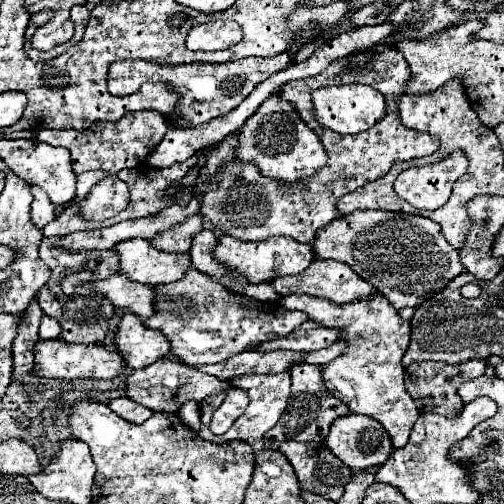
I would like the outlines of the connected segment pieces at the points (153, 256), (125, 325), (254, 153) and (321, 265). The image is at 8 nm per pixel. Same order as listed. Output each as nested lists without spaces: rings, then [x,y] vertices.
[[[126,240],[116,246],[122,266],[120,270],[134,282],[170,284],[186,276],[190,268],[190,254],[158,252],[148,240]]]
[[[126,312],[116,332],[116,348],[130,368],[144,368],[170,352],[170,342],[162,332],[146,328],[140,316]]]
[[[272,92],[260,104],[260,108],[236,132],[236,138],[238,144],[234,148],[234,158],[242,164],[258,166],[262,176],[278,180],[282,184],[294,184],[298,180],[314,176],[328,160],[326,148],[322,148],[318,134],[304,124],[290,102],[282,100],[280,92]]]
[[[316,258],[302,274],[276,278],[272,282],[272,286],[282,296],[306,294],[306,296],[314,296],[314,298],[326,298],[334,304],[346,304],[346,302],[354,302],[354,300],[372,300],[376,296],[376,288],[370,286],[366,280],[362,280],[362,276],[358,276],[350,266],[346,266],[344,262],[338,262],[338,260],[322,260],[322,258]]]

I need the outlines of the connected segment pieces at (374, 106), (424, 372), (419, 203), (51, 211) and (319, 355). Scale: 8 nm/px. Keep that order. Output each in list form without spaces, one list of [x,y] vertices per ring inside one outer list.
[[[364,84],[328,86],[328,88],[322,88],[322,90],[316,90],[312,94],[312,102],[314,102],[314,110],[316,110],[318,122],[322,126],[326,126],[326,128],[332,128],[334,132],[340,132],[340,134],[368,130],[386,112],[384,96],[378,90],[374,90],[374,88],[366,88]]]
[[[468,360],[468,362],[462,362],[462,364],[418,362],[418,364],[406,366],[406,370],[404,370],[404,382],[406,382],[408,394],[414,398],[414,402],[416,402],[416,406],[418,406],[420,412],[434,412],[434,414],[442,414],[446,418],[454,418],[464,408],[462,398],[456,394],[458,386],[464,380],[472,380],[472,378],[482,376],[484,370],[486,370],[486,364],[482,360]]]
[[[452,152],[436,164],[402,170],[394,182],[394,190],[400,198],[420,210],[436,210],[448,200],[452,184],[462,174],[462,154]]]
[[[32,186],[32,196],[34,196],[34,202],[30,206],[30,218],[34,222],[36,228],[44,228],[50,220],[54,220],[56,216],[56,208],[54,204],[48,200],[48,194],[38,188],[38,186]]]
[[[340,340],[340,342],[336,342],[334,346],[330,346],[330,348],[326,348],[326,350],[316,350],[316,352],[312,352],[312,354],[306,354],[304,362],[320,364],[320,366],[330,364],[334,358],[338,358],[340,354],[344,354],[346,348],[348,348],[348,342],[346,342],[346,340]]]

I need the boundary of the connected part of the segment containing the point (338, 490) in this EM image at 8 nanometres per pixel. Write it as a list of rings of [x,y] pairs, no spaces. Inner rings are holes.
[[[284,440],[278,450],[282,454],[286,454],[286,458],[290,460],[290,464],[292,464],[296,476],[298,476],[300,488],[314,492],[314,494],[318,494],[326,500],[338,502],[340,496],[344,494],[344,486],[352,480],[352,470],[342,460],[338,460],[326,444],[310,444],[310,442],[302,444],[302,442],[296,442],[296,440]]]

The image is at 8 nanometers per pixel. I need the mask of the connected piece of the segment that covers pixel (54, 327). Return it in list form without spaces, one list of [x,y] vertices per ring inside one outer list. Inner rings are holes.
[[[44,316],[38,336],[40,336],[40,340],[50,340],[50,338],[60,336],[60,324],[56,320],[52,320],[50,316]]]

